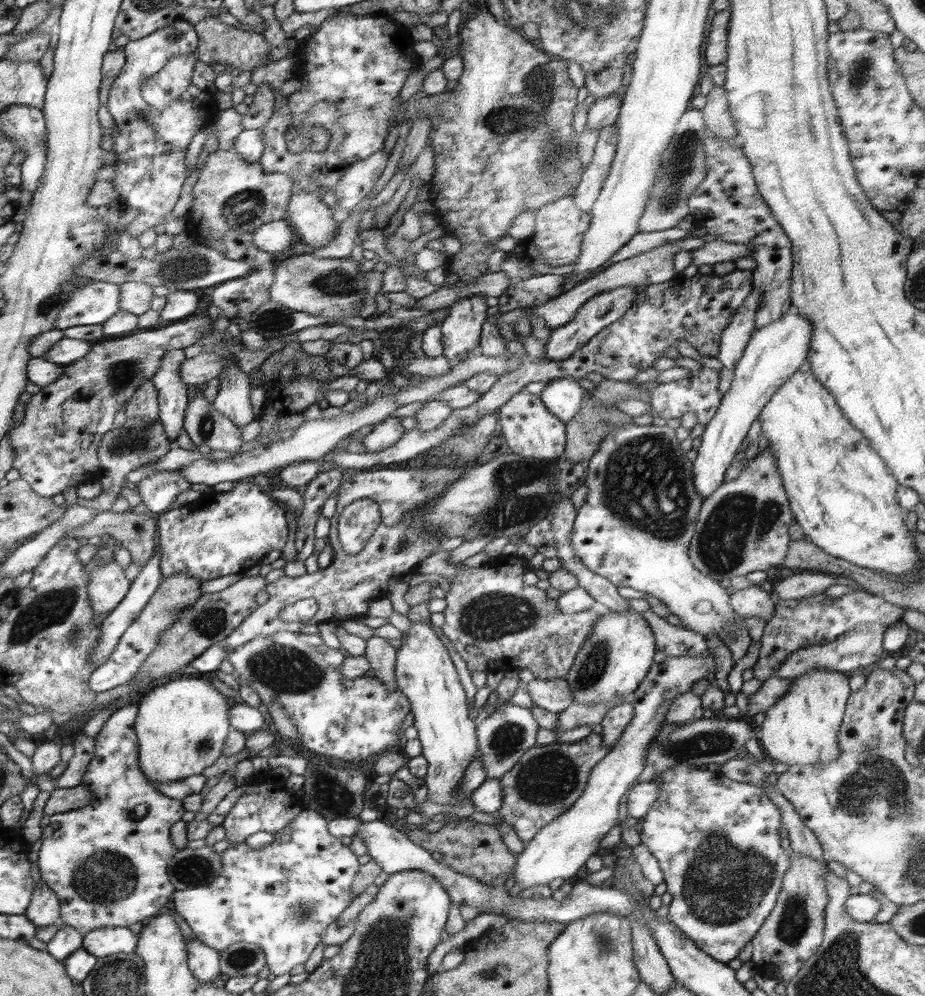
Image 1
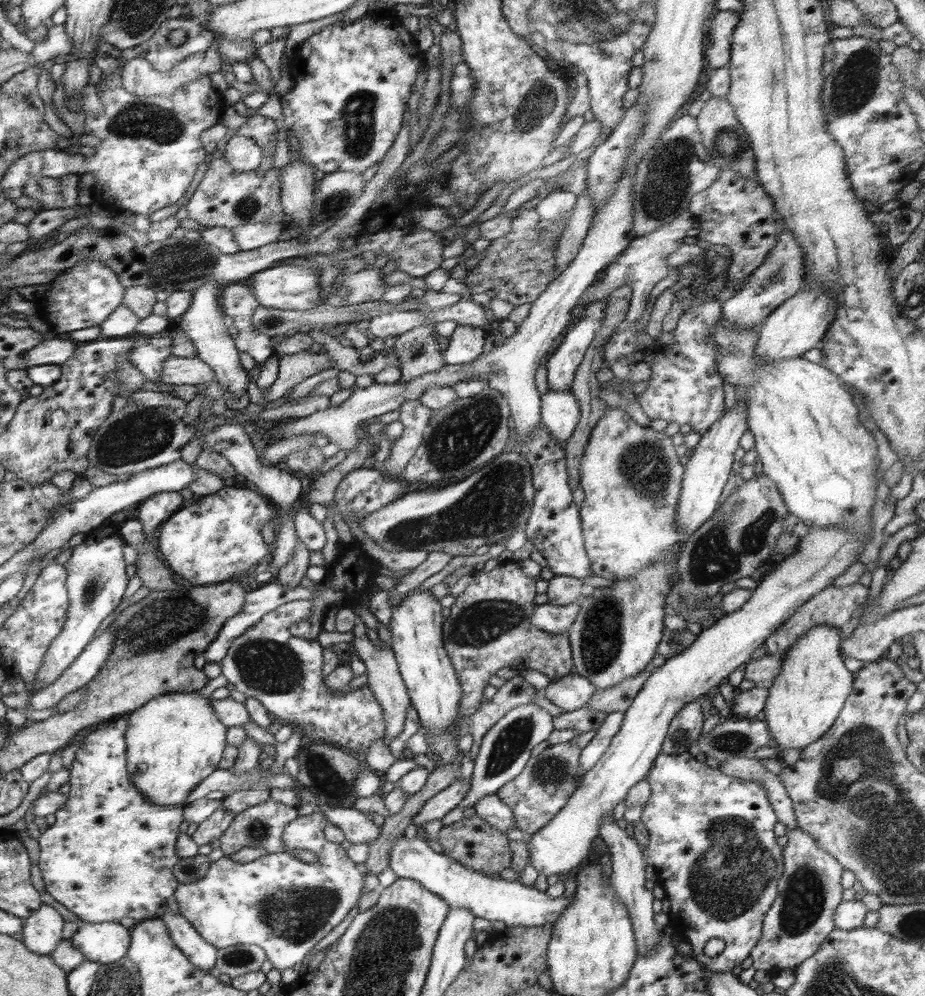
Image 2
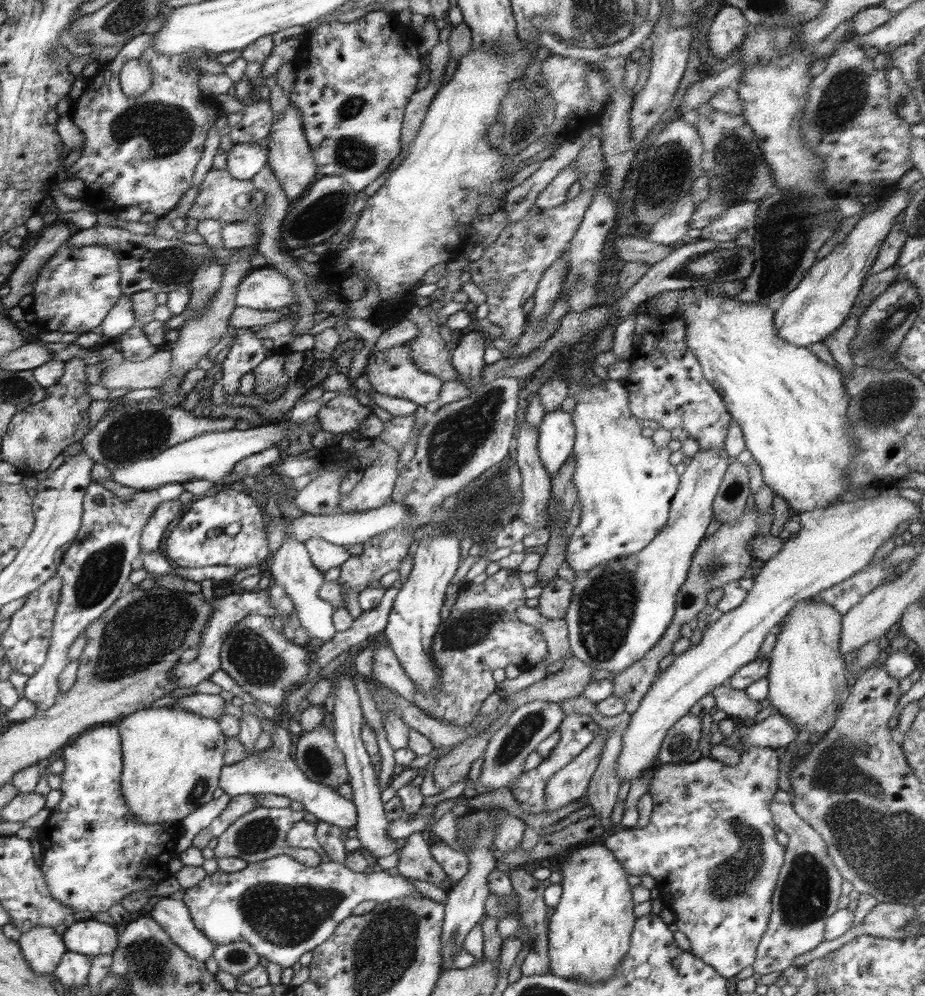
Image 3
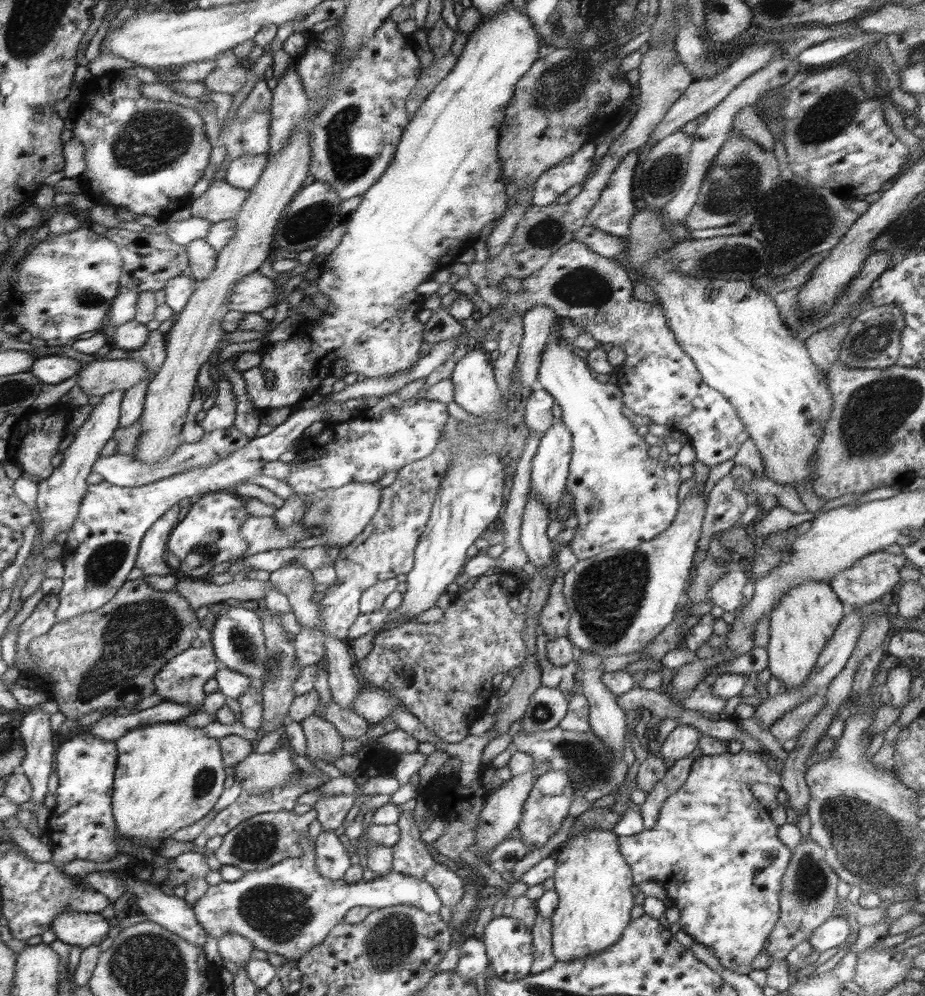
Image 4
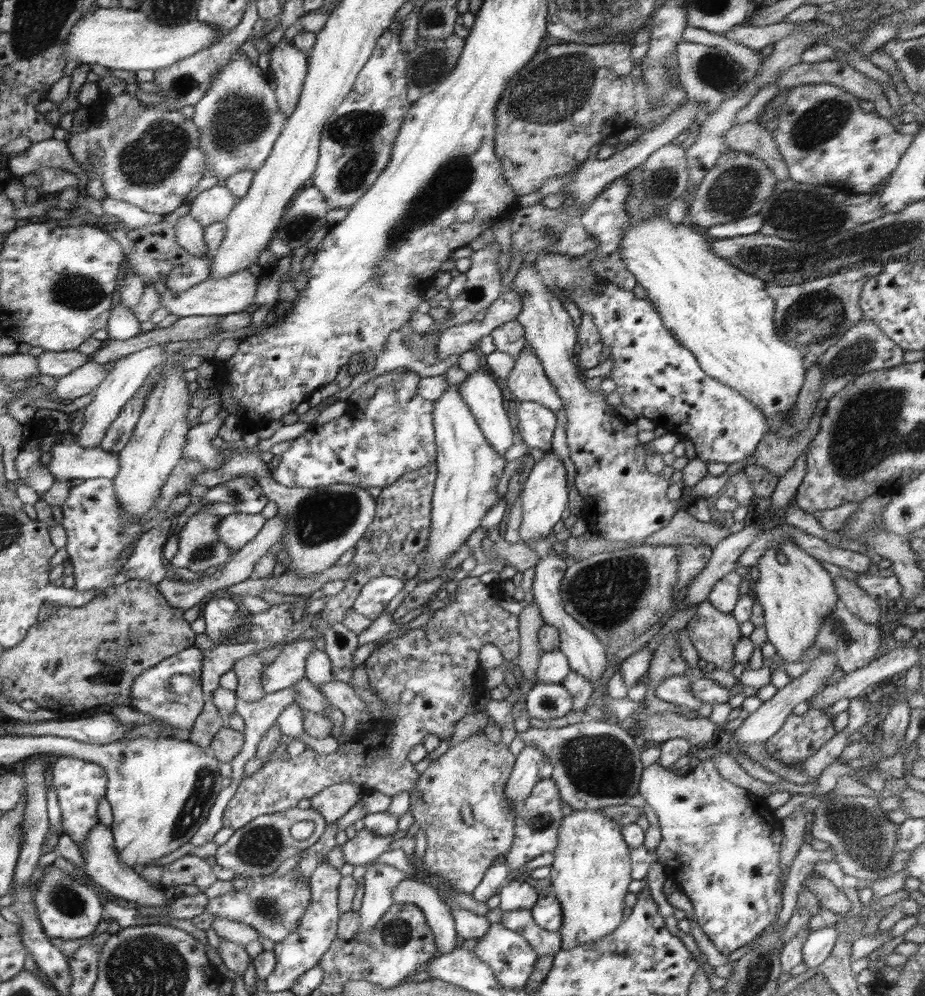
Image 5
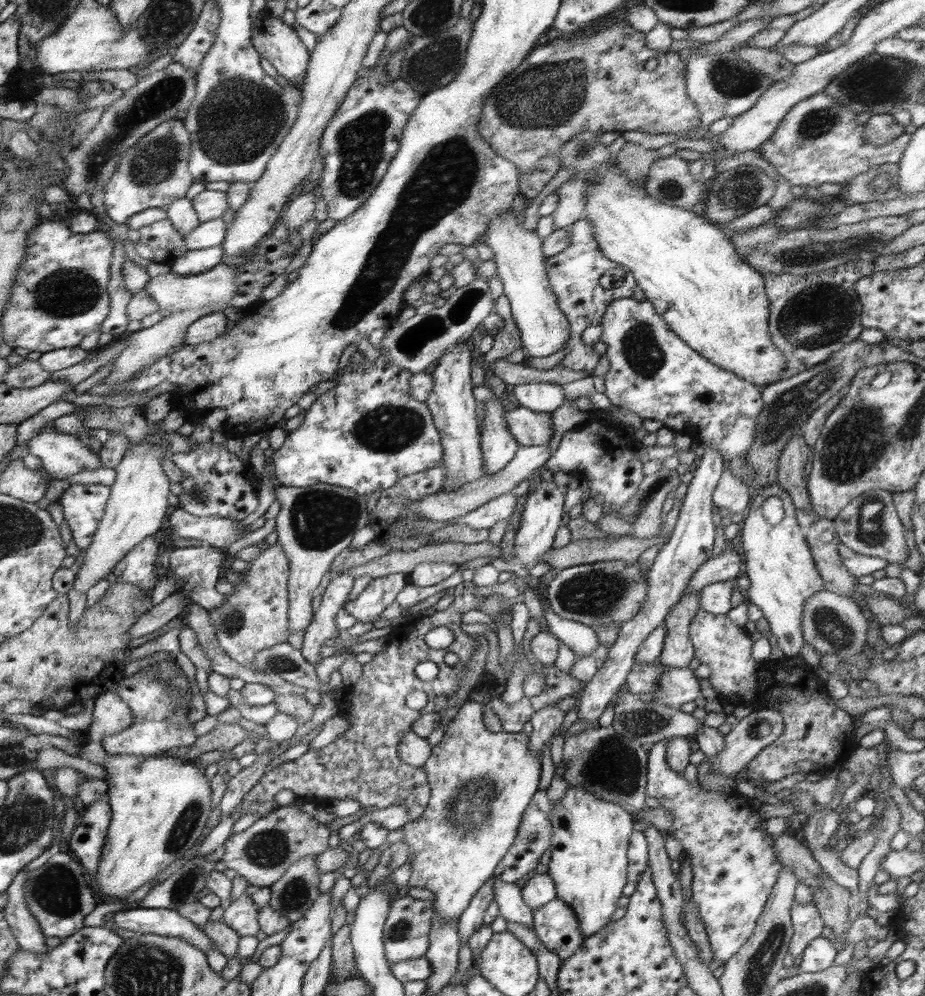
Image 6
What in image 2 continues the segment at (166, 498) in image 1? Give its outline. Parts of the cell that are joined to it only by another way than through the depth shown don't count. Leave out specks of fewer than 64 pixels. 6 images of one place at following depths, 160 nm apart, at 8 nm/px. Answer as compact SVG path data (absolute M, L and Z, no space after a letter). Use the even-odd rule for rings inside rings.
M180 491L159 492L148 497L138 508L138 521L142 523L144 535L157 535L162 524L185 503Z

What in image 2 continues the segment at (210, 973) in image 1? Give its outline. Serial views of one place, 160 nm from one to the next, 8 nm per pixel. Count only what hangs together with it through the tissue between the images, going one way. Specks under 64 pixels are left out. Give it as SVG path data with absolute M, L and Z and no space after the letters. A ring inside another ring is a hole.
M165 910L160 919L167 923L171 938L178 944L179 950L191 960L190 963L200 970L210 971L215 967L219 950L208 943L180 912L174 914Z

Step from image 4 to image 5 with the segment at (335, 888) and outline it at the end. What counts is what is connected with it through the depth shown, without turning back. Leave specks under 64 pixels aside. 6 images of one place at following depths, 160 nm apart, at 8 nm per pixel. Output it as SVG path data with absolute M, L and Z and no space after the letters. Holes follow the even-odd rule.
M293 869L284 876L258 877L250 888L234 888L224 896L218 896L216 900L209 900L206 912L214 915L216 919L228 919L249 926L256 930L260 937L266 937L276 944L296 932L298 922L308 911L310 899L312 892L309 884ZM406 878L403 882L400 882L394 892L392 892L392 903L404 903L418 907L424 914L426 923L430 930L432 930L432 938L434 940L434 946L436 946L436 957L444 954L452 953L452 950L458 948L456 939L459 938L456 933L456 925L454 925L454 919L452 919L452 913L450 913L450 906L448 906L442 898L438 895L438 890L432 888L428 884L424 884L422 879L412 880Z

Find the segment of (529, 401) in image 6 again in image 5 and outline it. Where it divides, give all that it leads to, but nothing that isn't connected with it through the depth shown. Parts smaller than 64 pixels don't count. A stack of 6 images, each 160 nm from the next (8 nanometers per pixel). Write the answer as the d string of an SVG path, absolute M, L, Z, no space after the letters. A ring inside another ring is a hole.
M525 346L520 351L510 374L505 379L510 392L518 401L536 402L556 415L563 406L562 399L556 395L556 387L545 375L542 363L532 347Z

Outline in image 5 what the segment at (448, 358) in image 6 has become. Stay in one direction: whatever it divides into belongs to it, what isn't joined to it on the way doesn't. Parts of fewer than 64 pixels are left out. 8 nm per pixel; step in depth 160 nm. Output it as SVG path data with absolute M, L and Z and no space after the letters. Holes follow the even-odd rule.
M460 385L449 386L444 391L444 395L434 402L432 408L432 420L435 429L435 444L437 447L437 458L433 463L437 468L437 478L433 488L433 495L431 498L431 513L430 518L432 526L430 526L430 538L428 538L428 545L425 547L427 555L423 563L419 566L423 572L423 580L429 581L432 578L437 578L448 568L445 564L449 558L460 550L460 547L468 542L469 536L475 530L480 528L480 523L486 512L501 500L501 496L495 491L497 484L502 479L504 467L506 467L507 460L502 458L483 436L482 430L478 427L476 418L470 413L468 405L462 401L460 395Z

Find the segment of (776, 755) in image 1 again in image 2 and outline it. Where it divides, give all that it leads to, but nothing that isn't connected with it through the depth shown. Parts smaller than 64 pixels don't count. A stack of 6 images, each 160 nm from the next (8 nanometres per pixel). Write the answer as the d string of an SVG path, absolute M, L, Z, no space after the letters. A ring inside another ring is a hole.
M813 626L788 649L786 654L782 655L782 669L768 686L769 693L764 707L764 722L773 738L773 745L778 750L806 748L809 744L820 740L838 718L848 695L852 692L855 678L854 673L847 670L844 665L840 650L842 637L841 629L835 626Z

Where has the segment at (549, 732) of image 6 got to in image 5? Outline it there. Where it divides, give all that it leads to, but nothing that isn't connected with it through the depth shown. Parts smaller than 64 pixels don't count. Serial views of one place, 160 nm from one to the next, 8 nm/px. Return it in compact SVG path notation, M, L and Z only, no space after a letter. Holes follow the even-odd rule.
M525 746L515 758L510 778L505 786L505 798L513 804L511 808L517 811L532 792L534 785L551 777L552 773L553 764L547 755L535 746Z

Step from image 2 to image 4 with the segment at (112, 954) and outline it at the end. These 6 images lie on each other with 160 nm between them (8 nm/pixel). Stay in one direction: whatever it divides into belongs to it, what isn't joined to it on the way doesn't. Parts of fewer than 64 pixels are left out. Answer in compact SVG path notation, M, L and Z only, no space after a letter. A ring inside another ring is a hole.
M64 911L52 922L51 929L57 940L84 950L100 945L110 924L99 913Z

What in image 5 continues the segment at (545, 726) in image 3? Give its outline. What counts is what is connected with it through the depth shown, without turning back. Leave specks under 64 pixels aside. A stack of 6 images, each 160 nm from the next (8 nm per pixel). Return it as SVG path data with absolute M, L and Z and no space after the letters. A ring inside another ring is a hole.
M536 683L526 694L526 710L530 717L539 718L540 720L559 718L563 721L564 716L572 711L572 699L568 689L561 683Z

